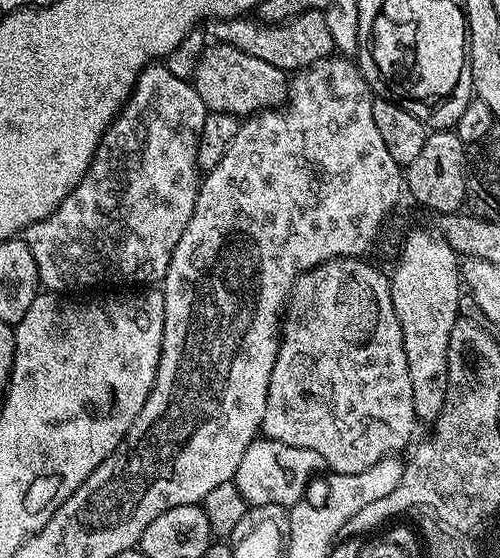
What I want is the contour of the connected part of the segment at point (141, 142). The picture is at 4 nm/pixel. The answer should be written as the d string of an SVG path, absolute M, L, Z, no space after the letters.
M149 64L145 66L143 72L138 76L136 87L132 89L132 94L128 97L120 113L112 119L112 125L102 136L98 148L92 157L90 168L82 176L82 180L54 208L50 216L38 220L34 224L27 226L23 232L24 243L30 248L31 255L34 256L34 264L38 264L38 276L40 285L48 292L76 292L72 290L84 290L87 286L100 286L103 282L128 282L124 284L160 284L163 283L168 265L172 259L174 248L186 232L186 224L194 212L196 203L196 191L198 189L198 167L196 157L198 156L198 144L202 136L202 124L206 124L206 116L210 113L208 105L198 96L195 86L186 78L174 76L167 65Z

